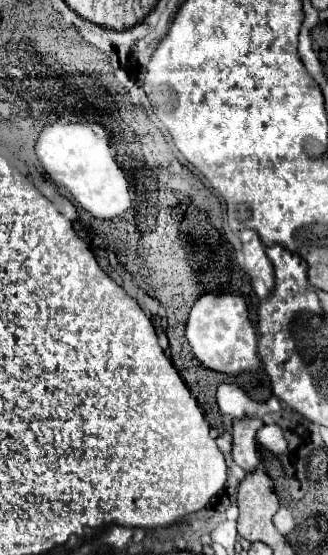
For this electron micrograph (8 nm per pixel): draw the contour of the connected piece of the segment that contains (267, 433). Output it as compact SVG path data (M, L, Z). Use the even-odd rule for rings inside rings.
M265 424L263 428L259 428L257 440L265 450L269 450L273 454L283 454L287 448L287 440L277 424Z

